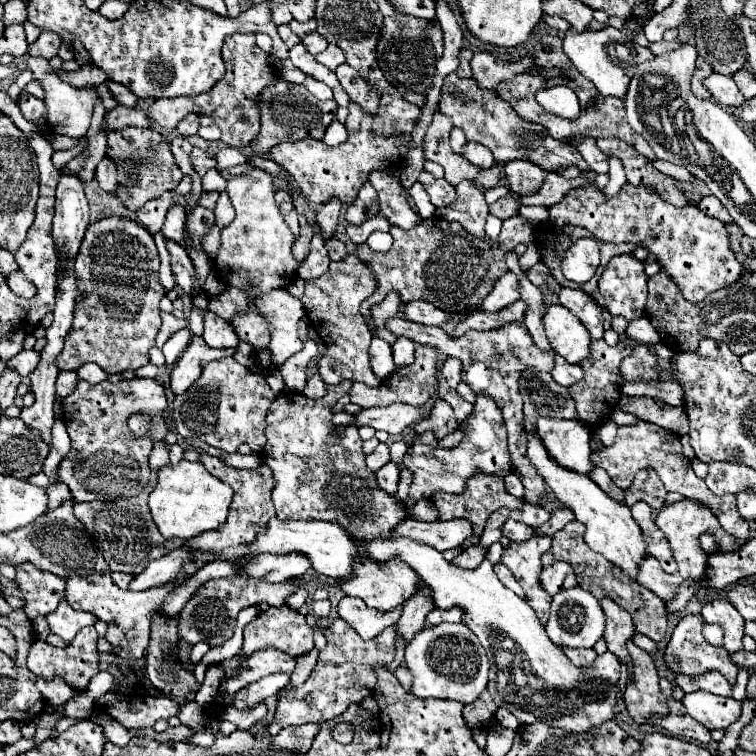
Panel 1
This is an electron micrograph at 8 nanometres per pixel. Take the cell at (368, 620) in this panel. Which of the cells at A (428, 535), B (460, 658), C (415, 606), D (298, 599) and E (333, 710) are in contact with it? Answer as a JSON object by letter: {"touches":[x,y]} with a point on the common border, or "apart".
{"A":"apart","B":"apart","C":{"touches":[399,617]},"D":"apart","E":{"touches":[359,634]}}

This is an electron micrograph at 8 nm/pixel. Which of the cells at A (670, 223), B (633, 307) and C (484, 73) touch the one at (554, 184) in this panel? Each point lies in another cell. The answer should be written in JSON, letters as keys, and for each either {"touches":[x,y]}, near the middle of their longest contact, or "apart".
{"A":{"touches":[566,192]},"B":"apart","C":"apart"}

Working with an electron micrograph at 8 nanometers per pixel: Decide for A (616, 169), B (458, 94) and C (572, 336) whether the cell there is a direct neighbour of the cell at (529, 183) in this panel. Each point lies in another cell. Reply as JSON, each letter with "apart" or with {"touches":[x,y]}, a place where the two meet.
{"A":"apart","B":{"touches":[530,163]},"C":"apart"}

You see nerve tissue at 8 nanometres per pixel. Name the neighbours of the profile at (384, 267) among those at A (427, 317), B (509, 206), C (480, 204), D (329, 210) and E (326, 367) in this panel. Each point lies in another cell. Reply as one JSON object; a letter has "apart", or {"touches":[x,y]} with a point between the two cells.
{"A":{"touches":[431,304]},"B":{"touches":[509,217]},"C":{"touches":[461,226]},"D":"apart","E":{"touches":[368,296]}}

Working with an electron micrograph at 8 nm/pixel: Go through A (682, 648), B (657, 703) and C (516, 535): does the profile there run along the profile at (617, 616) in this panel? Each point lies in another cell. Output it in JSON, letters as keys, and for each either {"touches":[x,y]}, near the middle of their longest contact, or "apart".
{"A":"apart","B":{"touches":[629,655]},"C":"apart"}

